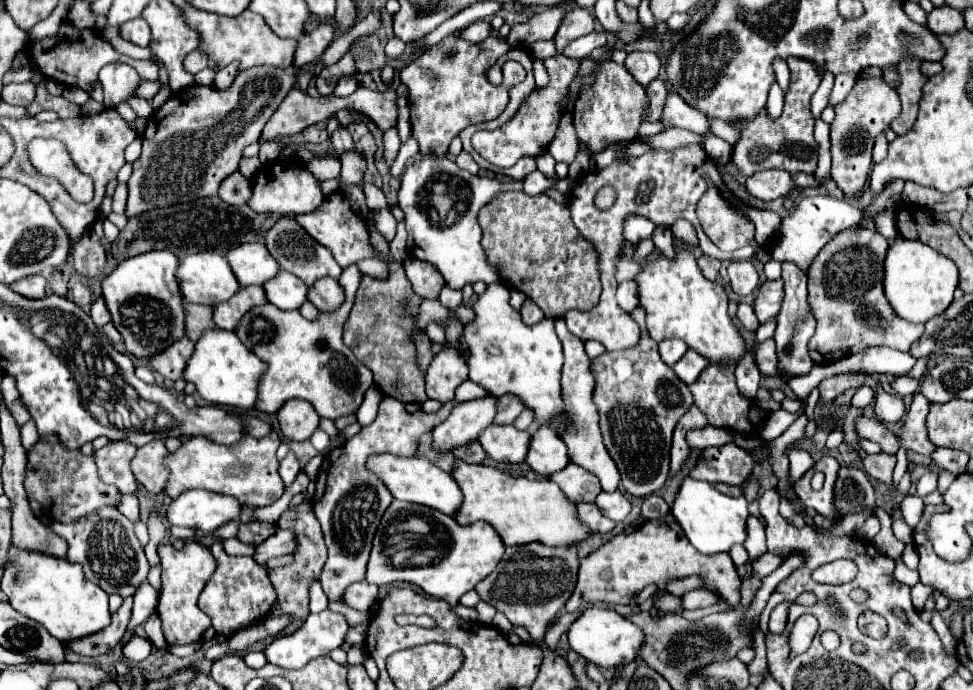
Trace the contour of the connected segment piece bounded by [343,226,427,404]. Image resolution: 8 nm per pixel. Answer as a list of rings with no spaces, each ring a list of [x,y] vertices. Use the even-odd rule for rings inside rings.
[[[371,226],[371,244],[379,254],[383,254],[383,260],[389,262],[391,276],[389,280],[373,280],[369,276],[361,278],[359,290],[355,294],[355,304],[351,308],[349,320],[345,322],[343,330],[343,342],[349,346],[349,350],[357,356],[359,362],[371,368],[375,376],[375,386],[385,394],[393,396],[401,402],[415,402],[423,404],[427,400],[425,394],[425,374],[417,370],[415,362],[415,346],[409,342],[409,334],[415,330],[413,320],[405,310],[401,310],[401,298],[409,298],[411,306],[417,306],[421,300],[417,294],[413,294],[409,280],[405,278],[405,270],[401,264],[395,264],[389,260],[389,242]]]

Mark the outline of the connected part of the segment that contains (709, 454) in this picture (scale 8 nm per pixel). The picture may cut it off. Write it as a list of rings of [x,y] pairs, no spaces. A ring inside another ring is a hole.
[[[737,444],[711,446],[703,448],[689,476],[707,482],[725,482],[725,484],[741,484],[745,476],[753,470],[753,458],[747,450]]]

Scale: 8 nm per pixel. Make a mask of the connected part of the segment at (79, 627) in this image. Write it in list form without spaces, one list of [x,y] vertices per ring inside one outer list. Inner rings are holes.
[[[11,544],[3,566],[1,590],[7,594],[9,604],[17,612],[43,624],[49,634],[59,640],[73,640],[93,634],[111,622],[107,594],[85,578],[81,566],[69,562],[67,558],[57,558],[43,552],[37,554]]]

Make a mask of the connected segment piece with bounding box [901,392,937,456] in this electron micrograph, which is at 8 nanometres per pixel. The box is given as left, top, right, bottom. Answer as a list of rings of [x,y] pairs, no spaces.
[[[917,392],[913,398],[913,404],[903,420],[903,434],[901,434],[903,448],[911,448],[925,456],[931,456],[937,450],[937,446],[929,440],[929,434],[927,434],[929,408],[931,408],[931,402],[921,392]]]

